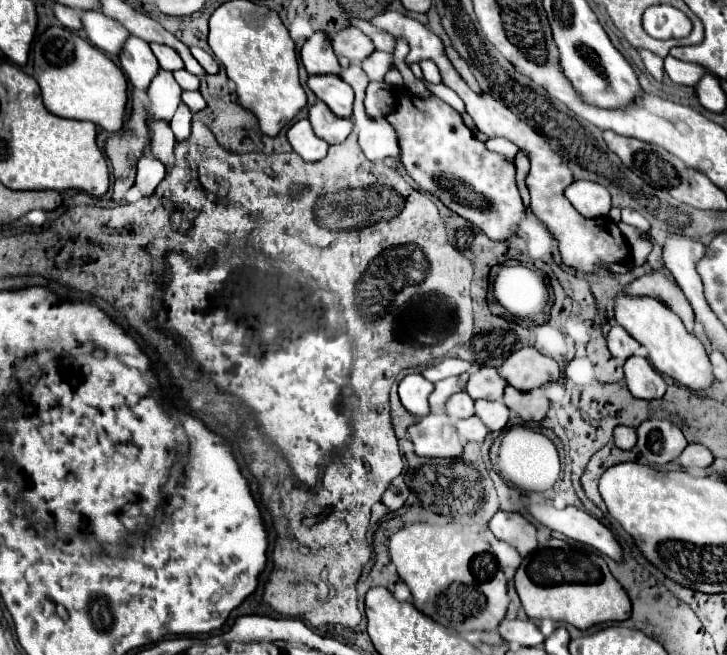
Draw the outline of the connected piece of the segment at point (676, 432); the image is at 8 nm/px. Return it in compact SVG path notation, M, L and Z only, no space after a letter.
M645 420L637 428L637 452L649 464L667 464L685 450L683 432L669 420Z

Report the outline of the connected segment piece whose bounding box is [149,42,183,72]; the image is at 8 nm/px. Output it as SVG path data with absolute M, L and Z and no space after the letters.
M149 44L151 46L151 50L153 50L153 54L155 54L155 58L159 60L159 66L163 68L163 70L169 70L169 72L175 72L175 70L181 70L183 68L183 60L179 58L179 54L173 50L173 48L169 48L169 46L163 46L163 44Z

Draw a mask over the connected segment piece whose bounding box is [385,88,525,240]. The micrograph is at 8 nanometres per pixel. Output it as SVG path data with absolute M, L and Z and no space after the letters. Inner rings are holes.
M405 88L395 90L397 106L387 114L387 122L399 134L401 162L407 174L429 194L437 196L449 210L479 226L491 240L509 238L517 222L525 214L517 184L515 166L503 156L489 152L471 130L463 124L459 112L439 98L421 100ZM473 192L483 196L483 202L473 202Z

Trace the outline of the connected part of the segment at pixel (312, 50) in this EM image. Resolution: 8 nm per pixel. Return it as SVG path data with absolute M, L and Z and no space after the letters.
M315 32L301 50L301 62L309 76L339 74L337 56L331 50L331 42L323 32Z

